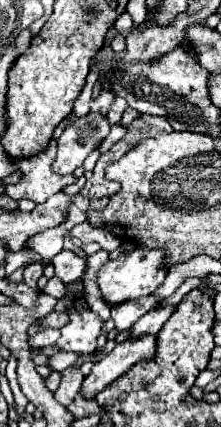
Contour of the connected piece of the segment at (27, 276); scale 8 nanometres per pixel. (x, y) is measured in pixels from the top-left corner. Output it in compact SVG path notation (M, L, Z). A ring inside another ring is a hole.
M32 263L32 265L28 265L26 269L24 269L24 275L22 275L22 281L26 283L26 285L30 285L34 291L38 291L38 285L36 285L36 281L38 281L38 277L42 275L42 265L40 263Z

